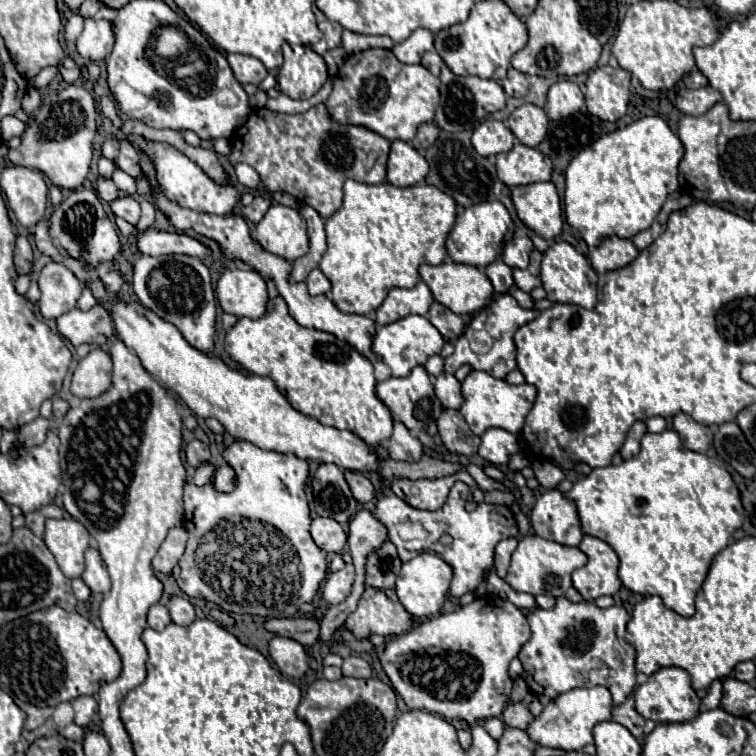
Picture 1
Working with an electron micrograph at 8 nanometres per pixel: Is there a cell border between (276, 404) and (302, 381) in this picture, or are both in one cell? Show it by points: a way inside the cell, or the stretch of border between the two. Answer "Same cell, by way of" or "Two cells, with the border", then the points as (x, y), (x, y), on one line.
Two cells, with the border (249, 374), (269, 377), (296, 411), (299, 411), (302, 415), (307, 415), (310, 419), (315, 419), (318, 423), (334, 427)

